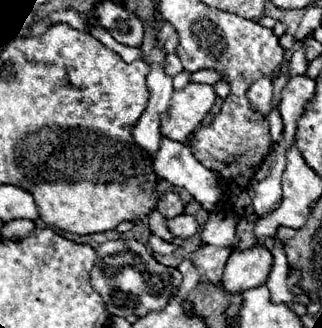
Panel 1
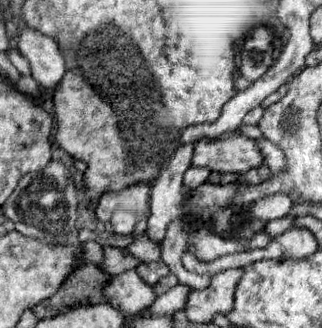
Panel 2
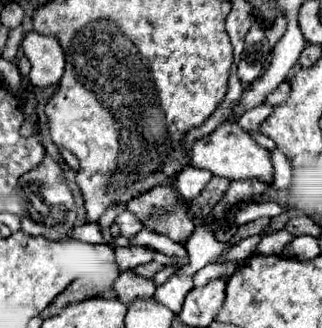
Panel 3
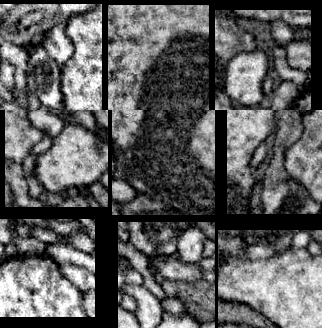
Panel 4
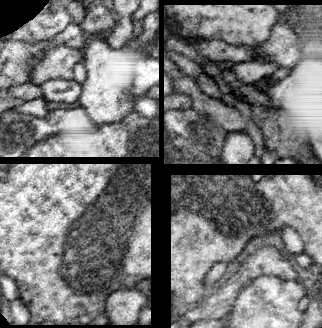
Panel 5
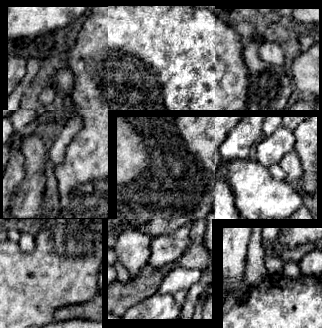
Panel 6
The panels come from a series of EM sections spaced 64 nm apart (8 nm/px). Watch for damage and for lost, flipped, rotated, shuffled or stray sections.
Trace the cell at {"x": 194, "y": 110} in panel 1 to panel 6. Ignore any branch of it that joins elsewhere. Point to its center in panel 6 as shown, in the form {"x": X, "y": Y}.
{"x": 259, "y": 197}

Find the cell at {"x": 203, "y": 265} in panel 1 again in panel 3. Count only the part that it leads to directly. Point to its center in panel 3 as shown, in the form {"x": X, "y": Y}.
{"x": 129, "y": 257}

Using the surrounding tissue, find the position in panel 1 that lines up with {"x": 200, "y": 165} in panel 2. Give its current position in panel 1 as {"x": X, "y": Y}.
{"x": 184, "y": 132}

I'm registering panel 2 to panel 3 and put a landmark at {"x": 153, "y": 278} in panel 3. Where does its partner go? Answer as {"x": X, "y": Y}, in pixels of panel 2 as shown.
{"x": 156, "y": 282}

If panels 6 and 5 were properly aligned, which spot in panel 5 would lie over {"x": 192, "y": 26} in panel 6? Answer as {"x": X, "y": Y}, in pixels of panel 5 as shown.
{"x": 7, "y": 234}

